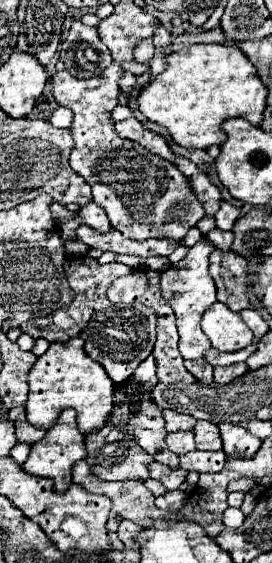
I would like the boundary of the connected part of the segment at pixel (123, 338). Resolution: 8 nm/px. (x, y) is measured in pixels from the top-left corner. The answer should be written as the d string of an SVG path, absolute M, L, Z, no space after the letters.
M70 257L66 259L66 279L76 293L72 305L68 305L68 311L56 311L40 319L30 319L20 325L22 333L32 335L34 339L48 339L50 343L64 343L72 337L84 339L84 351L90 359L98 361L108 377L120 385L124 383L134 369L152 353L154 341L156 341L156 315L146 305L124 305L124 303L112 303L106 295L106 289L110 283L118 277L128 275L132 269L122 263L110 263L110 265L98 265L96 259L90 257Z

